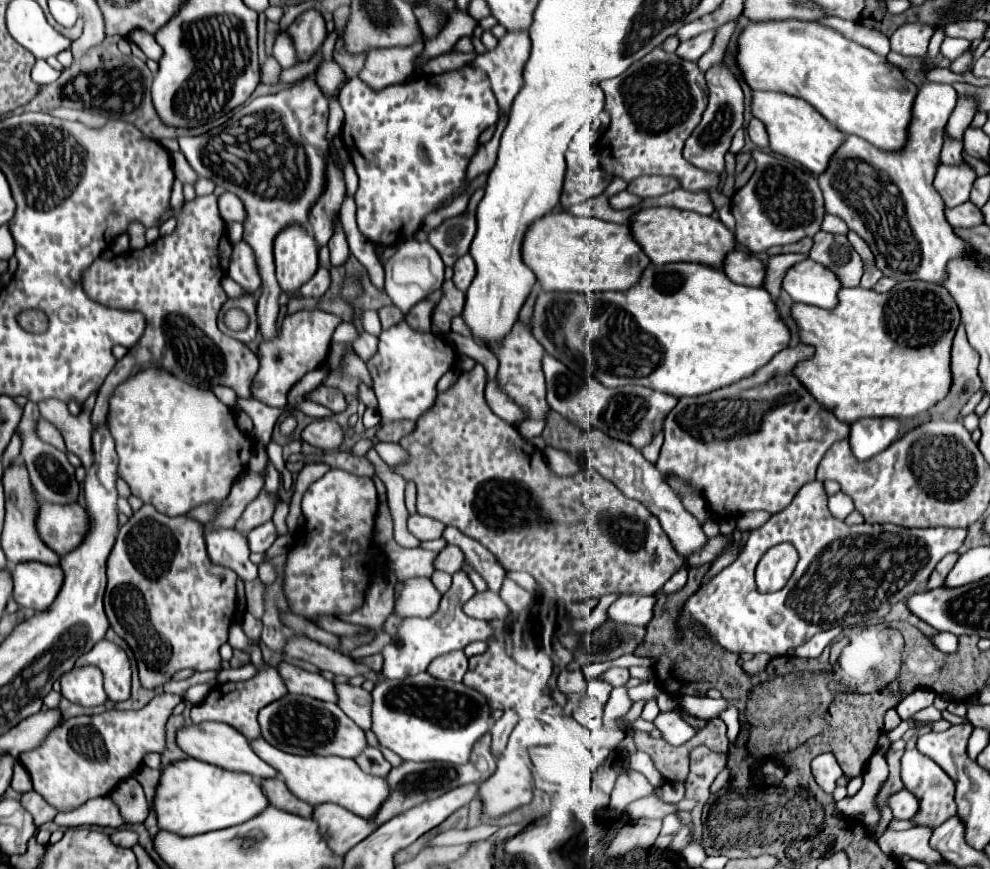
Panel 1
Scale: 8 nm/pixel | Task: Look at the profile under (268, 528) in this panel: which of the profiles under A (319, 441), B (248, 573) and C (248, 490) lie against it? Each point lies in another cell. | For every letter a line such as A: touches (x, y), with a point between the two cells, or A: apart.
A: apart
B: touches (247, 544)
C: apart

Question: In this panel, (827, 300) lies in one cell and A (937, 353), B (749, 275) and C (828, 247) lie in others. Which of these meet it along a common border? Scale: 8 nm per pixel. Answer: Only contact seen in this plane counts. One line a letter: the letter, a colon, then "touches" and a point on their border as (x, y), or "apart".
A: touches (821, 307)
B: apart
C: touches (828, 269)

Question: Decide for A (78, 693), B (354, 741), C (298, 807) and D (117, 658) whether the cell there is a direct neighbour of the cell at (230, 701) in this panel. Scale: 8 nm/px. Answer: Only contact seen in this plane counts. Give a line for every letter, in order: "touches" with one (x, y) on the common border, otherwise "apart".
A: apart
B: touches (264, 707)
C: apart
D: apart

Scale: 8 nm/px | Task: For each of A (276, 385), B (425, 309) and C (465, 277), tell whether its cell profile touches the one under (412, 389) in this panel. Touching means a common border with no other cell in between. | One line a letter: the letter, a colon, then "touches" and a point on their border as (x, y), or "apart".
A: apart
B: touches (415, 329)
C: apart

